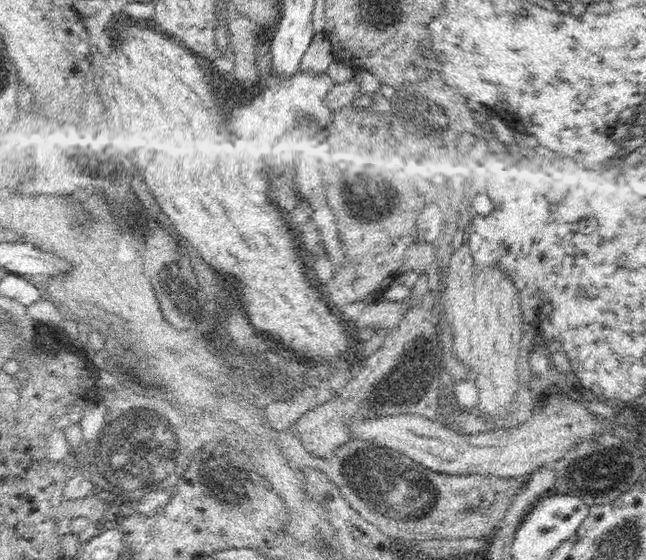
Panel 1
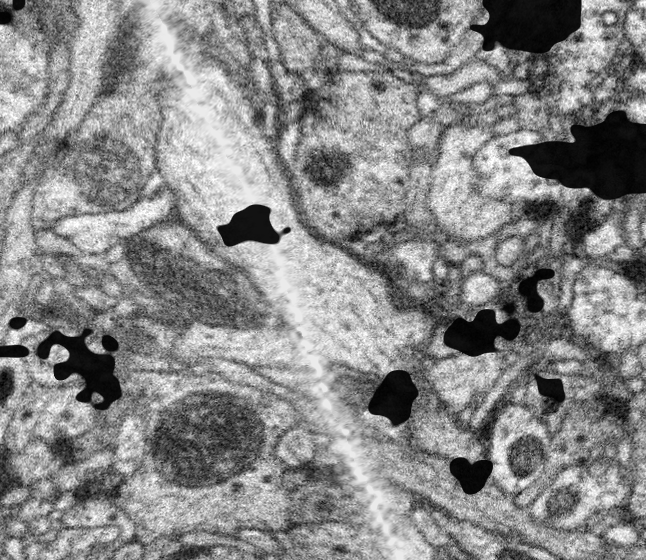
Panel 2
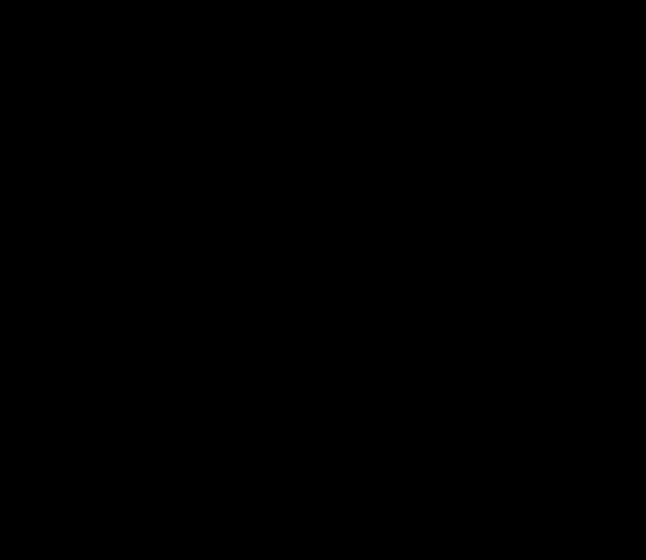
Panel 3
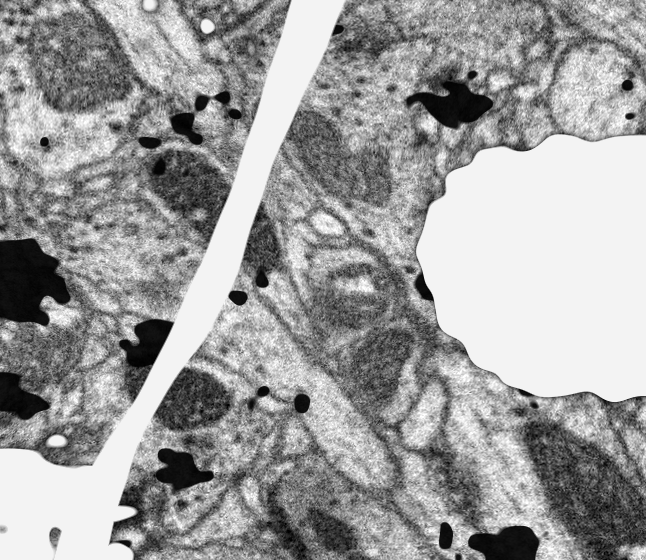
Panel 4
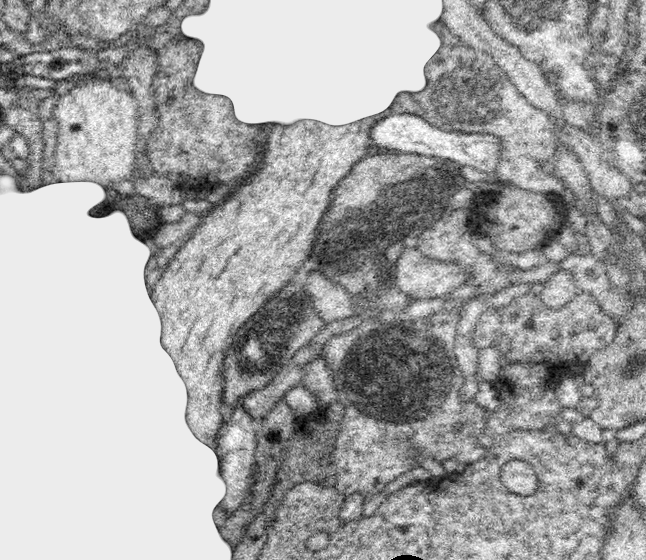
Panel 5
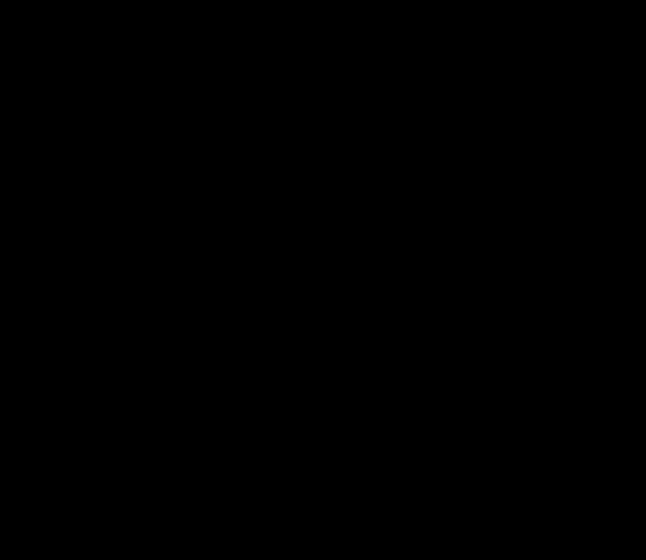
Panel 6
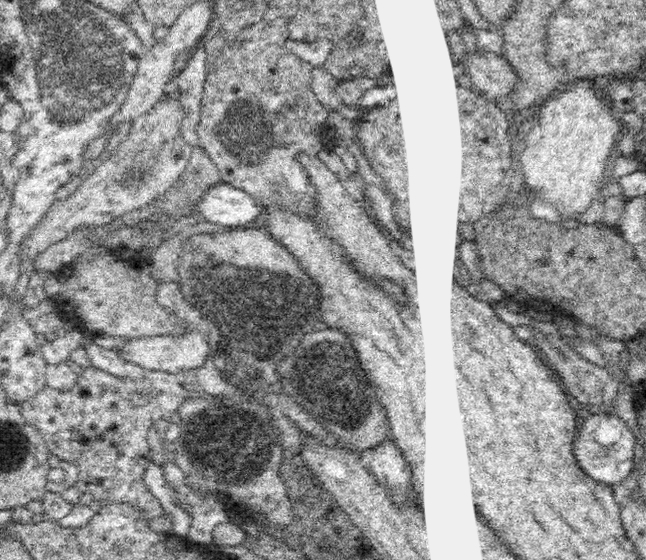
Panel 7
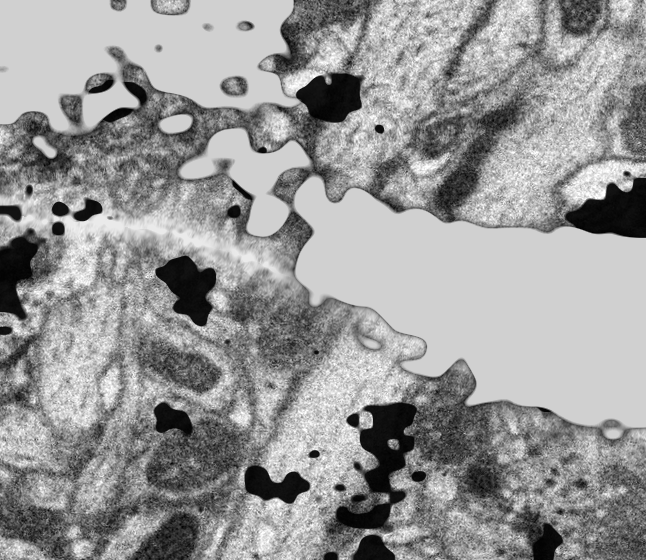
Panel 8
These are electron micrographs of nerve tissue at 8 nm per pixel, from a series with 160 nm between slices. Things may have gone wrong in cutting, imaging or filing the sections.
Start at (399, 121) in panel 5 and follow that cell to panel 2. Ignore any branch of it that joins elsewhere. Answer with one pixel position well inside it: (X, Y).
(95, 233)

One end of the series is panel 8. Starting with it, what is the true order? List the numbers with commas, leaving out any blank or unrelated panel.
8, 1, 2, 5, 7, 4

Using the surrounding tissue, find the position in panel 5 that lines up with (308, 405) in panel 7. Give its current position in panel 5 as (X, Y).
(304, 341)

